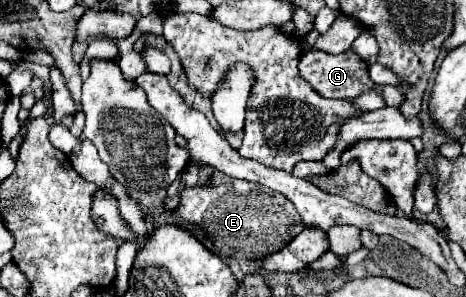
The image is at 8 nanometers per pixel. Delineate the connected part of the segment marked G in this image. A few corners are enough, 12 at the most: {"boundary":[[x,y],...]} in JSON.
{"boundary":[[309,46],[299,74],[325,98],[357,98],[375,84],[353,50]]}

